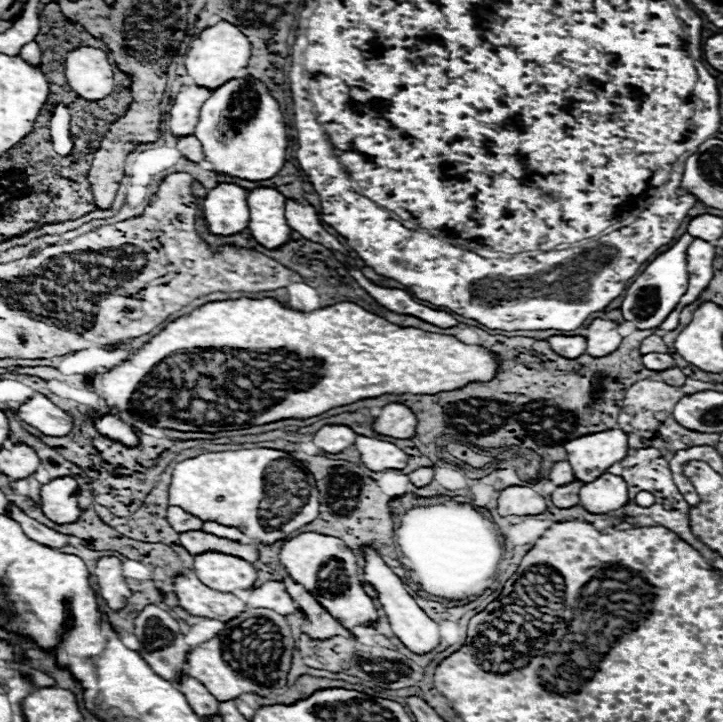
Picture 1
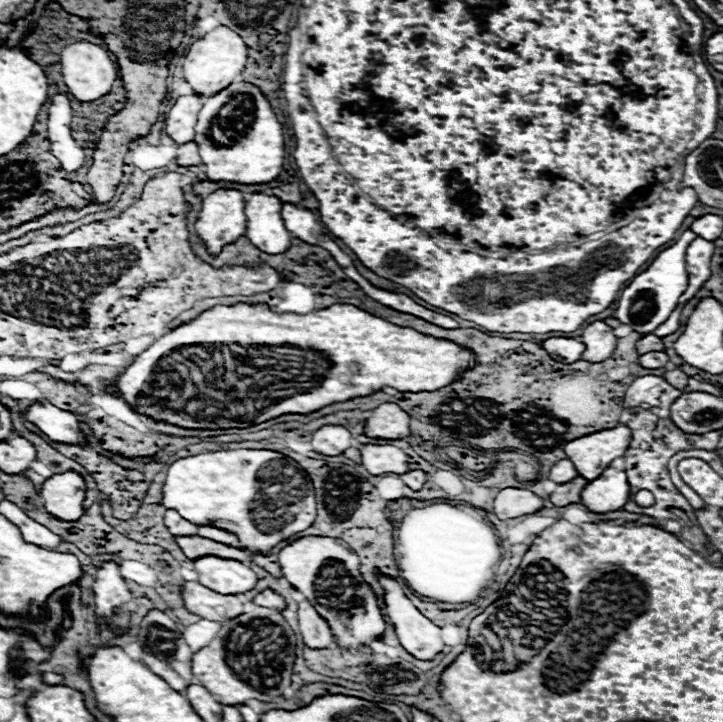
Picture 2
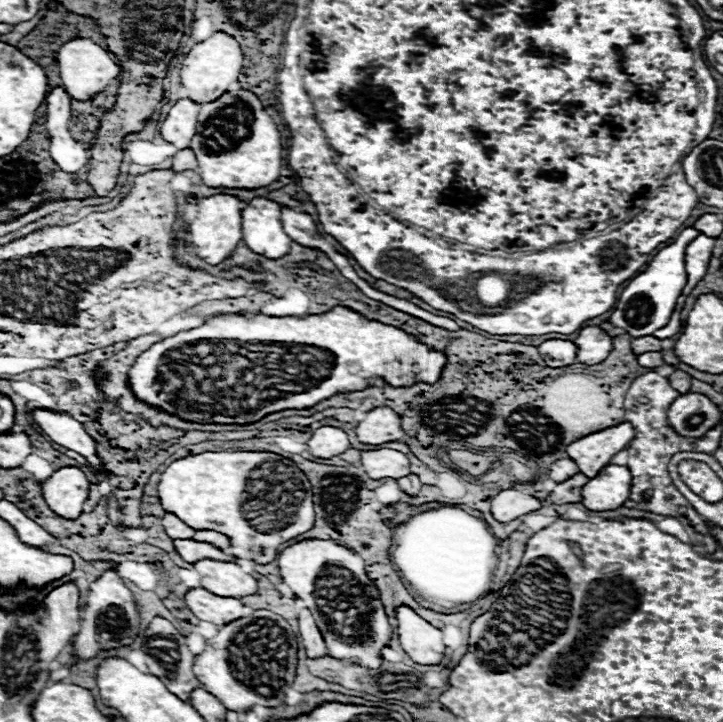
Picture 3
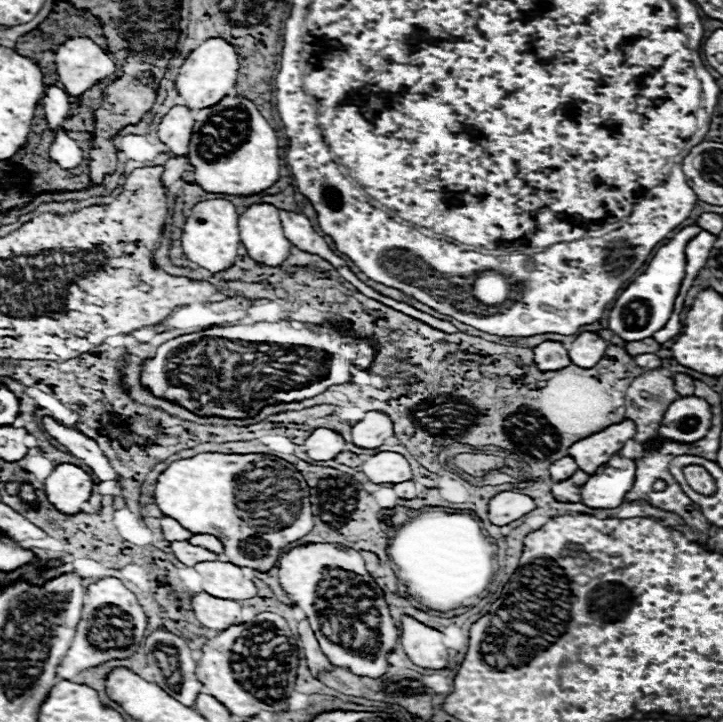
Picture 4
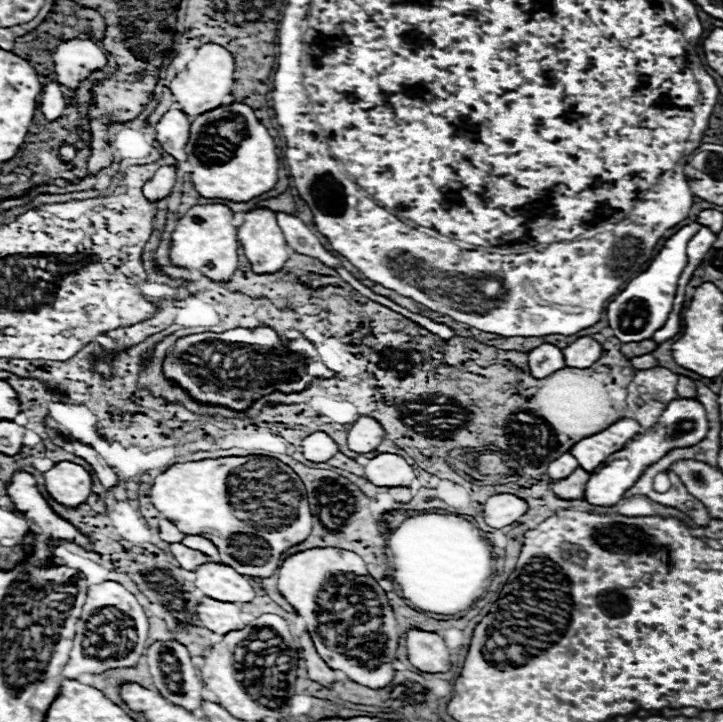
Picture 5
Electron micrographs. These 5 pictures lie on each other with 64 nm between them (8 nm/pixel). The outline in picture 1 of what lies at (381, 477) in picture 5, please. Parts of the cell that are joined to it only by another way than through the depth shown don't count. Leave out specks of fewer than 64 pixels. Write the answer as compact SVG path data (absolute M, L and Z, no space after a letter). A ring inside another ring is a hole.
M358 436L356 448L360 450L362 464L372 472L406 468L408 456L398 446L394 446L392 442L382 442L382 440L376 440L376 438Z

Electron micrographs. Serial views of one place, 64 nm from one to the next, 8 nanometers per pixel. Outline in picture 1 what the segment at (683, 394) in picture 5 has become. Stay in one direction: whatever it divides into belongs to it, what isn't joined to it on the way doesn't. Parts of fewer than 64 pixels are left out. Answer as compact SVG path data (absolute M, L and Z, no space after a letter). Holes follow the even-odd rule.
M678 368L662 370L662 372L660 372L660 378L662 378L666 384L670 384L670 386L684 386L684 382L686 382L686 376L684 376L682 370L678 370Z

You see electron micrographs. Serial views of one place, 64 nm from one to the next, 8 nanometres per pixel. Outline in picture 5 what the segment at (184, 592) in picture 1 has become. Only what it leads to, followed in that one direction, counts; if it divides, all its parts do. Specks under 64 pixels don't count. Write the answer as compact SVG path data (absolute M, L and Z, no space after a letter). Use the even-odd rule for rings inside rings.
M204 596L196 608L196 614L204 628L220 636L228 634L228 630L242 630L246 626L240 606L232 602L218 602Z

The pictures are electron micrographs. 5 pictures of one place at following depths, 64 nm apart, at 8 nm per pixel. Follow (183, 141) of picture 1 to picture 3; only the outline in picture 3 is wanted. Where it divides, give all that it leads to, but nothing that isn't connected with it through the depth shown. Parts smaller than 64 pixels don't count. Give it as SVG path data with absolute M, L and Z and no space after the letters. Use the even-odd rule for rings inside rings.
M186 148L186 150L180 150L176 156L172 156L172 172L174 174L180 174L180 172L184 172L184 170L196 170L198 168L198 164L196 164L196 156L194 156L194 152L190 150L190 148Z

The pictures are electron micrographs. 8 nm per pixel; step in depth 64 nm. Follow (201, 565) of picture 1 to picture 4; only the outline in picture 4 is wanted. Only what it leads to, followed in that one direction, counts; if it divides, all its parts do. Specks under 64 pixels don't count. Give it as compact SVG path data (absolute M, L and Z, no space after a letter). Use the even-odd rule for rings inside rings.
M198 562L196 572L202 576L202 590L214 598L248 600L256 596L256 586L244 572L230 562Z

